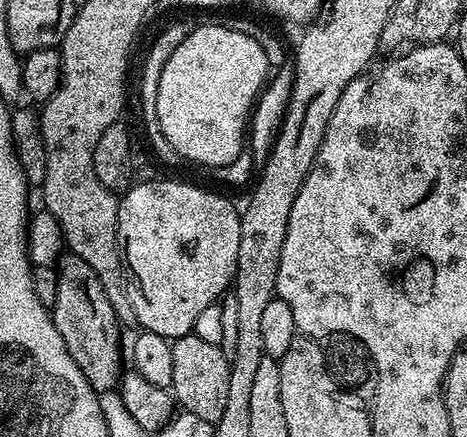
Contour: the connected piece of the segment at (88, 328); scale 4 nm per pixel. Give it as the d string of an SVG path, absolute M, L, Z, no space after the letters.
M71 252L61 254L60 261L55 267L58 276L58 296L54 296L54 304L50 307L54 328L58 328L58 336L62 336L74 364L78 364L82 376L86 376L92 389L97 392L116 390L122 373L122 326L102 288L102 280L94 276L94 268L90 268L90 264L82 260L82 256Z

